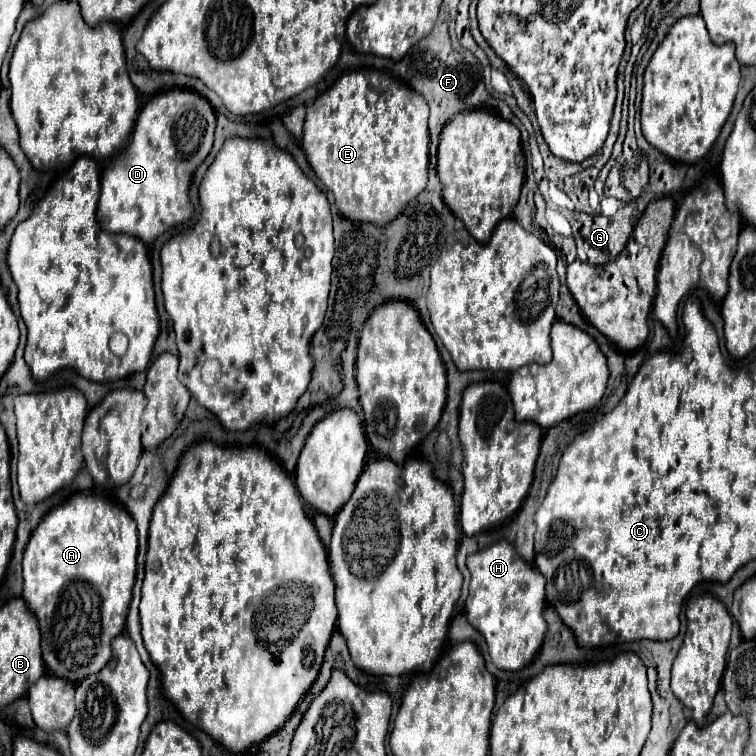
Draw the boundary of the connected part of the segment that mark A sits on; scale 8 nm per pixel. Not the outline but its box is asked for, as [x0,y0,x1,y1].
[22,492,138,683]

